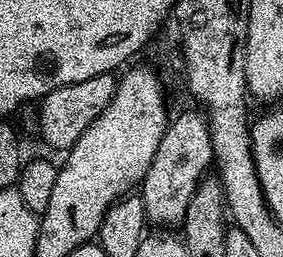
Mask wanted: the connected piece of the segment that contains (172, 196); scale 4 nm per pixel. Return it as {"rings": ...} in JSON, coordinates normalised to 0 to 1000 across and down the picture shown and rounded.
{"rings":[[[721,436],[640,440],[601,467],[583,498],[576,541],[562,541],[562,576],[548,584],[548,619],[519,650],[519,681],[491,724],[498,786],[512,794],[512,840],[555,883],[636,879],[661,837],[661,790],[689,759],[710,693],[728,685],[724,658],[756,638],[746,572],[739,463]]]}

